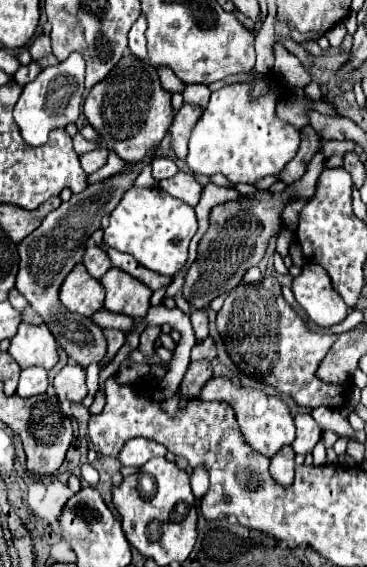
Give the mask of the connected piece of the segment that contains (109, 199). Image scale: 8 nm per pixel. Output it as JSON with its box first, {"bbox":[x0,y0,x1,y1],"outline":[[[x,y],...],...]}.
{"bbox":[16,165,140,367],"outline":[[[130,165],[128,171],[122,171],[120,175],[106,179],[98,185],[88,185],[80,195],[72,195],[70,201],[62,203],[56,211],[48,213],[42,225],[32,231],[20,245],[20,271],[16,279],[16,289],[28,299],[30,307],[44,317],[44,323],[56,337],[56,341],[62,345],[70,361],[74,361],[80,367],[88,367],[90,363],[98,363],[106,355],[106,339],[98,325],[92,323],[92,319],[68,313],[66,307],[58,301],[58,289],[60,283],[66,279],[66,275],[82,261],[86,241],[88,237],[100,227],[100,221],[104,215],[110,215],[114,207],[118,205],[124,191],[132,187],[132,181],[140,173],[140,165]]]}

